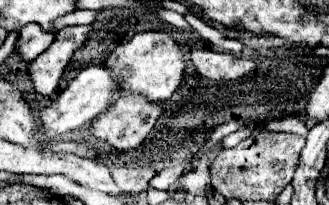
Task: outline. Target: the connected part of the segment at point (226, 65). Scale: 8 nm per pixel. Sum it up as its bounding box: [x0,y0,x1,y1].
[190,48,256,80]

